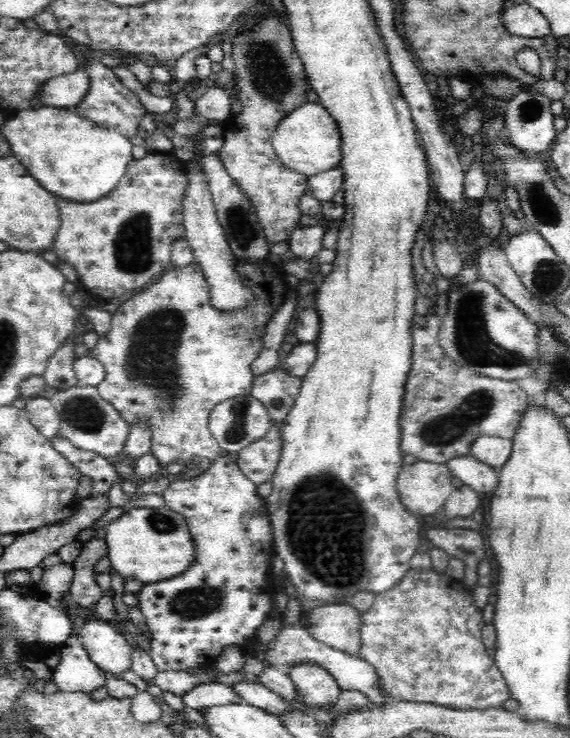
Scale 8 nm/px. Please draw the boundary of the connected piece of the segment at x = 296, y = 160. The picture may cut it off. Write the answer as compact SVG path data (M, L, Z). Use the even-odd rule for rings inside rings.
M314 101L306 102L292 113L286 114L271 134L271 141L277 157L288 168L309 177L338 168L342 160L340 127L329 116L325 106Z

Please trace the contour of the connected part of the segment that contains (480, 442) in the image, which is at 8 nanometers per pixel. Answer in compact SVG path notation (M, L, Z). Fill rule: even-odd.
M478 437L471 446L469 454L490 467L501 468L509 460L513 439Z

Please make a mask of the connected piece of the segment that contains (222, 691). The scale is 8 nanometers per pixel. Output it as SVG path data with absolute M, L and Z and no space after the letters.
M208 682L208 684L198 684L192 690L188 690L183 696L183 703L202 713L212 706L226 706L226 704L241 702L238 693L230 685Z

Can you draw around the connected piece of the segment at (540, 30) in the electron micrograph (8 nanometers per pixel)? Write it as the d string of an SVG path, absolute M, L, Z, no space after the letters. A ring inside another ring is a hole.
M528 3L511 4L504 12L503 24L510 33L530 38L551 35L548 18Z

